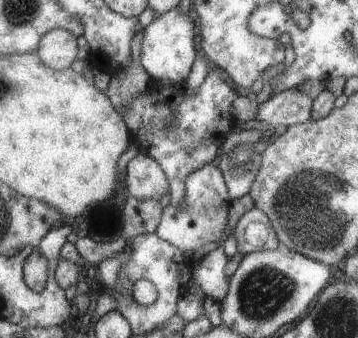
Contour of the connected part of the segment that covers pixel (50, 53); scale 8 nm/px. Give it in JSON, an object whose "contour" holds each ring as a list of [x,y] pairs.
{"contour":[[[55,29],[45,33],[36,53],[53,70],[65,70],[76,61],[78,45],[69,30]]]}

